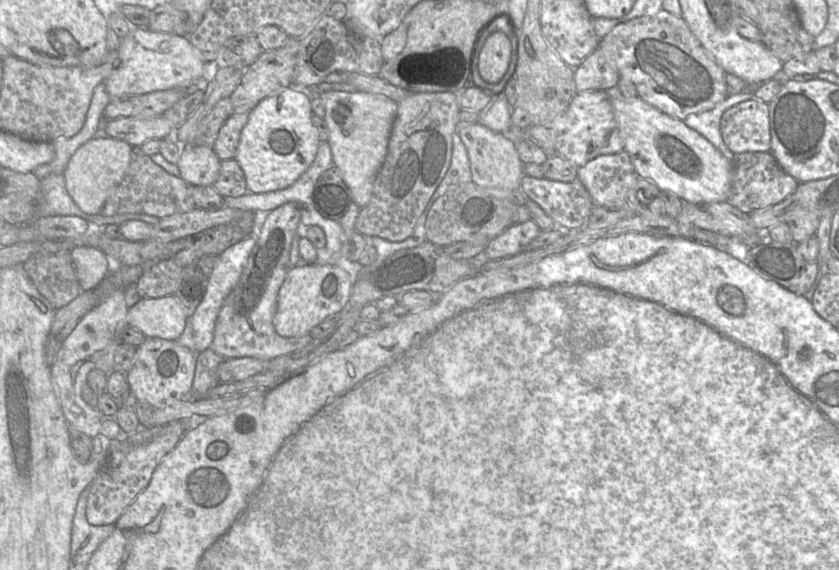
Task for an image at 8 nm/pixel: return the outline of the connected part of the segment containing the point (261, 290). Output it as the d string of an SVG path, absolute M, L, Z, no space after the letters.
M289 202L270 212L252 212L254 220L250 235L253 235L255 245L239 281L223 302L216 320L213 341L209 346L224 359L253 357L271 360L294 353L313 340L309 334L280 336L273 326L279 290L290 268L292 240L297 233L302 233L300 210L296 204Z

